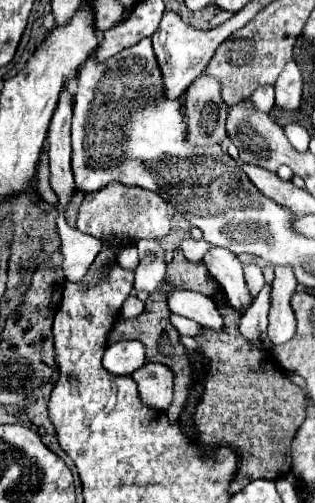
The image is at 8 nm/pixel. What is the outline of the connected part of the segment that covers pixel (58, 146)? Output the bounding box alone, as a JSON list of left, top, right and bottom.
[47,87,73,205]

